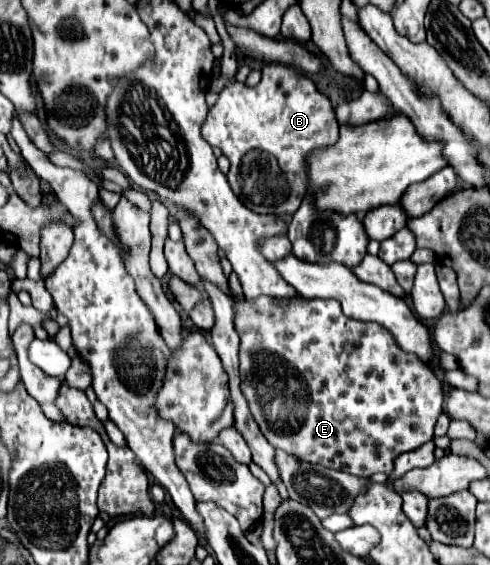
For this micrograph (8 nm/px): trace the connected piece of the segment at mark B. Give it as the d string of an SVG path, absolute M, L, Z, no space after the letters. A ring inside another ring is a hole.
M269 63L263 67L259 85L247 87L245 83L235 81L221 91L217 103L205 117L201 135L211 147L219 147L221 153L229 159L231 169L227 173L227 179L233 193L245 207L255 213L267 215L293 215L307 193L307 153L315 147L335 143L339 139L339 125L331 101L317 91L315 83L301 69L281 63Z

